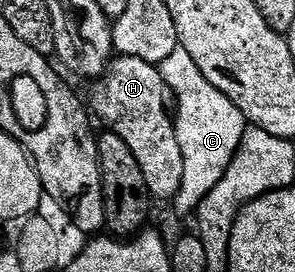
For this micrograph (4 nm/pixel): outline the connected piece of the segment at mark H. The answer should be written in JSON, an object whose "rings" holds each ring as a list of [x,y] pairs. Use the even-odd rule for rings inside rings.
{"rings":[[[117,55],[110,61],[105,74],[96,78],[92,85],[88,101],[92,116],[98,122],[101,120],[108,132],[119,135],[119,139],[131,147],[154,202],[172,202],[179,187],[183,187],[183,151],[179,151],[171,94],[160,68],[143,59]]]}

